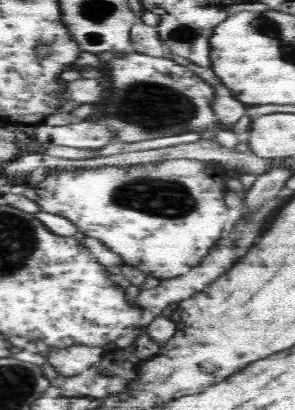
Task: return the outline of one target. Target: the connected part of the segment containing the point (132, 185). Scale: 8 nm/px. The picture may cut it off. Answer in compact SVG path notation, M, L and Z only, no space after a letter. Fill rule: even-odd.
M165 159L130 167L98 167L98 169L72 169L56 171L42 183L34 185L38 203L44 211L62 215L76 223L76 227L100 239L106 247L120 255L124 264L142 271L146 276L170 279L186 275L192 267L210 253L214 243L220 239L224 225L234 223L242 209L230 209L224 200L226 179L217 164L196 159Z

